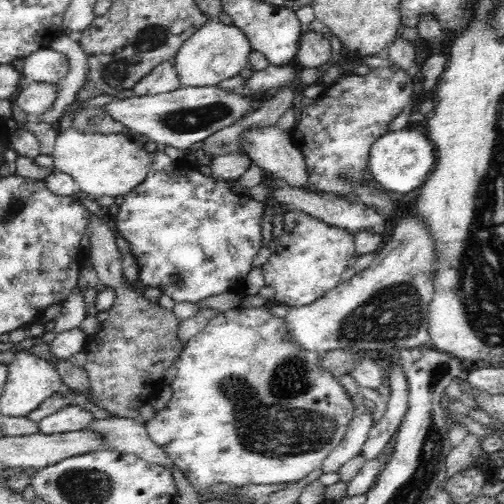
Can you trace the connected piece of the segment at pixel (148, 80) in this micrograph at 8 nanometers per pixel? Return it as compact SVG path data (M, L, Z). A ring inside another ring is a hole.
M174 59L160 64L152 70L152 73L144 75L144 78L131 89L136 96L155 96L156 94L170 93L181 88L178 73L174 69Z

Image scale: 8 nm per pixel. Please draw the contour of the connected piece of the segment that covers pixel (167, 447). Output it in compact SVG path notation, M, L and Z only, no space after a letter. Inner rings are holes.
M271 302L262 307L245 308L236 307L218 313L208 321L204 328L185 342L185 347L173 364L176 367L176 378L171 382L172 397L164 408L157 410L154 417L145 423L145 429L152 442L162 447L166 456L172 458L174 464L184 473L196 492L207 489L216 483L228 483L236 486L249 484L290 484L302 480L312 470L320 468L326 458L344 438L351 420L354 418L354 406L348 393L335 376L324 370L319 364L322 354L304 350L297 345L285 328L283 318L278 318L269 310Z

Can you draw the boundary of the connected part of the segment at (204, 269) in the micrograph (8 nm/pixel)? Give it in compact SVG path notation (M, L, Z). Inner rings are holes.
M155 150L149 154L149 174L134 190L130 190L122 196L115 197L115 203L118 204L118 214L116 214L116 230L118 230L118 236L122 236L128 241L130 245L131 255L137 261L139 266L139 279L142 281L142 286L146 288L160 288L161 294L170 296L175 303L190 302L198 303L201 300L208 298L209 296L216 296L216 294L222 294L222 292L239 290L246 279L246 275L252 270L252 260L258 250L262 248L262 216L263 212L268 206L268 200L256 201L250 196L243 196L232 190L228 183L224 179L218 179L216 177L206 177L202 175L197 168L190 167L180 168L174 162L172 158L169 158L164 151Z

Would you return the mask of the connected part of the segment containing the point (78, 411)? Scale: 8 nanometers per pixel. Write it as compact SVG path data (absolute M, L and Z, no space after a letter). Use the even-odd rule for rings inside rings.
M68 405L38 422L38 432L58 434L82 430L94 422L94 414L79 405Z

